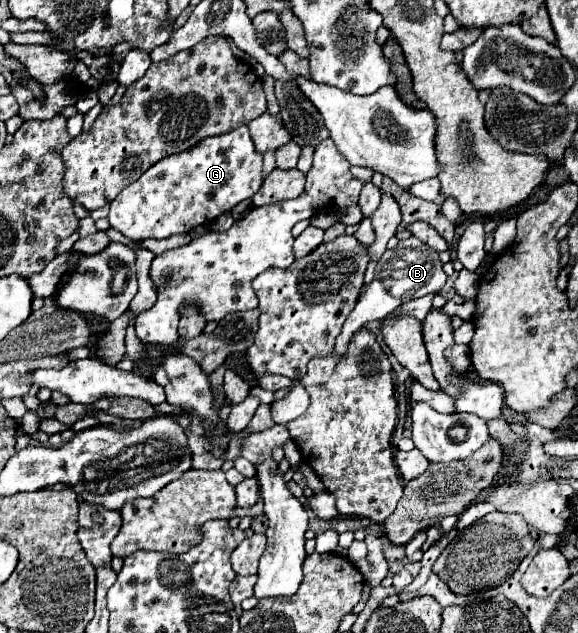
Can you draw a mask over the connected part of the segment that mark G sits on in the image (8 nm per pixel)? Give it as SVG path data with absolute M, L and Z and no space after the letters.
M244 124L234 132L200 140L186 152L158 160L110 202L108 222L130 240L164 240L214 222L242 200L252 198L260 186L262 156L254 150L248 124Z

